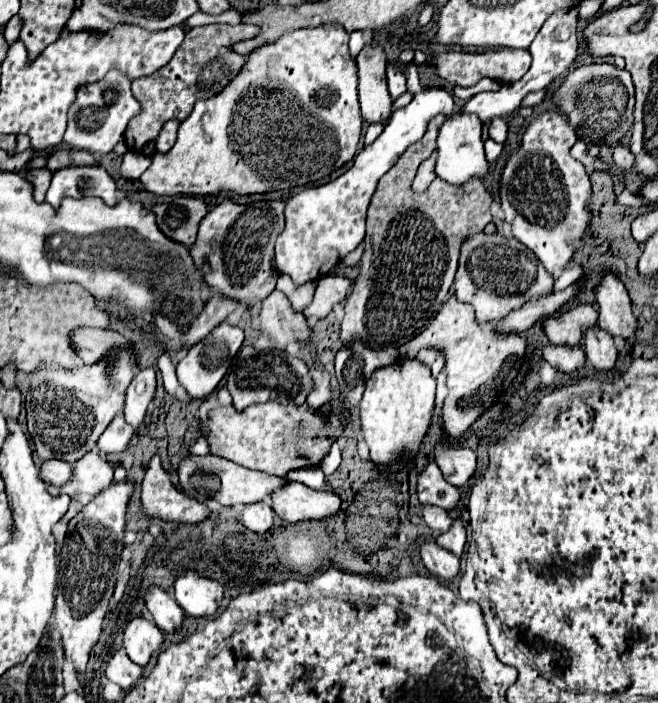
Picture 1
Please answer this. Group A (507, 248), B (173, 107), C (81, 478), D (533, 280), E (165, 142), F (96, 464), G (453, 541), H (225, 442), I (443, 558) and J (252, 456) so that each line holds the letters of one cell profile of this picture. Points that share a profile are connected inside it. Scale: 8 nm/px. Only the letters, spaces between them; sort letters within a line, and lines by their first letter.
A D
B
C F
E
G
H J
I

